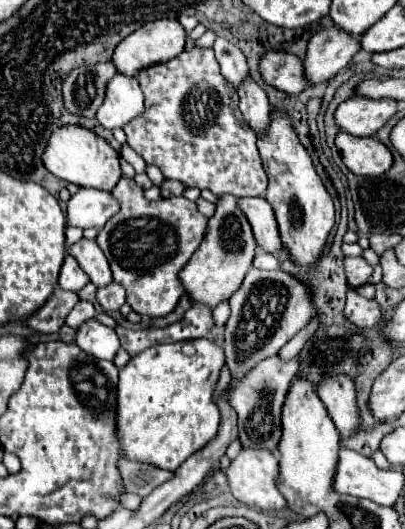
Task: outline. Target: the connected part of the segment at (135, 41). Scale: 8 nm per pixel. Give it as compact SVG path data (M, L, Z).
M159 19L159 21L151 21L143 27L139 27L135 33L127 35L113 53L113 63L117 67L119 73L127 73L127 75L137 75L141 69L151 67L155 63L165 63L173 57L177 57L183 47L185 47L185 29L181 27L181 23L177 19Z

